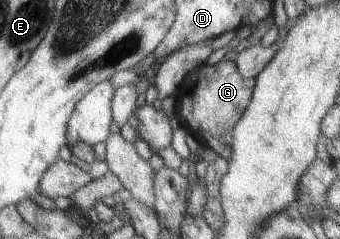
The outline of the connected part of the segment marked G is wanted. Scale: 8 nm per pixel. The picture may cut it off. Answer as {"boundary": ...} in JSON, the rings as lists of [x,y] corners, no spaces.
{"boundary":[[[221,60],[213,66],[204,63],[195,68],[179,88],[176,110],[203,147],[208,146],[217,155],[229,159],[232,129],[251,104],[256,85],[257,79],[244,78],[234,61]]]}

